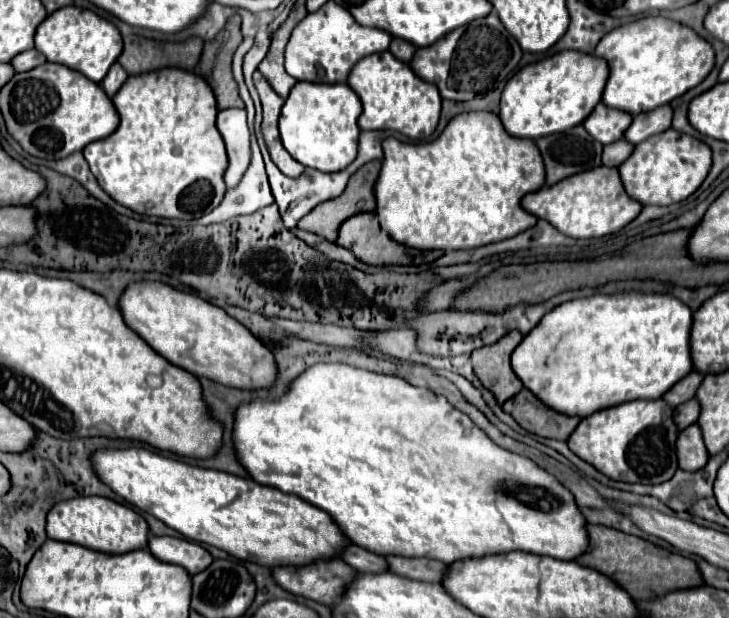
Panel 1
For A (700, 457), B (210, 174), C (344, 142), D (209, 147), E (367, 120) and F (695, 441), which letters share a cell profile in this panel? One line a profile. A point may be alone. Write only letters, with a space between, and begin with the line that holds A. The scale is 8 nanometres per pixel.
A F
B D
C
E

